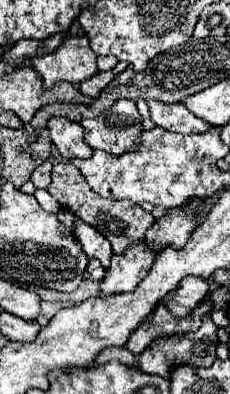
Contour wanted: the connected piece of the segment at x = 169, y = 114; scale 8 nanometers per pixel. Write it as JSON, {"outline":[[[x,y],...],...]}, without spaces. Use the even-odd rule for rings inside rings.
{"outline":[[[149,100],[147,104],[149,104],[151,120],[161,128],[175,130],[175,132],[181,132],[181,134],[205,132],[205,130],[211,128],[211,124],[193,116],[181,104],[163,104],[163,102],[155,102],[155,100]]]}

